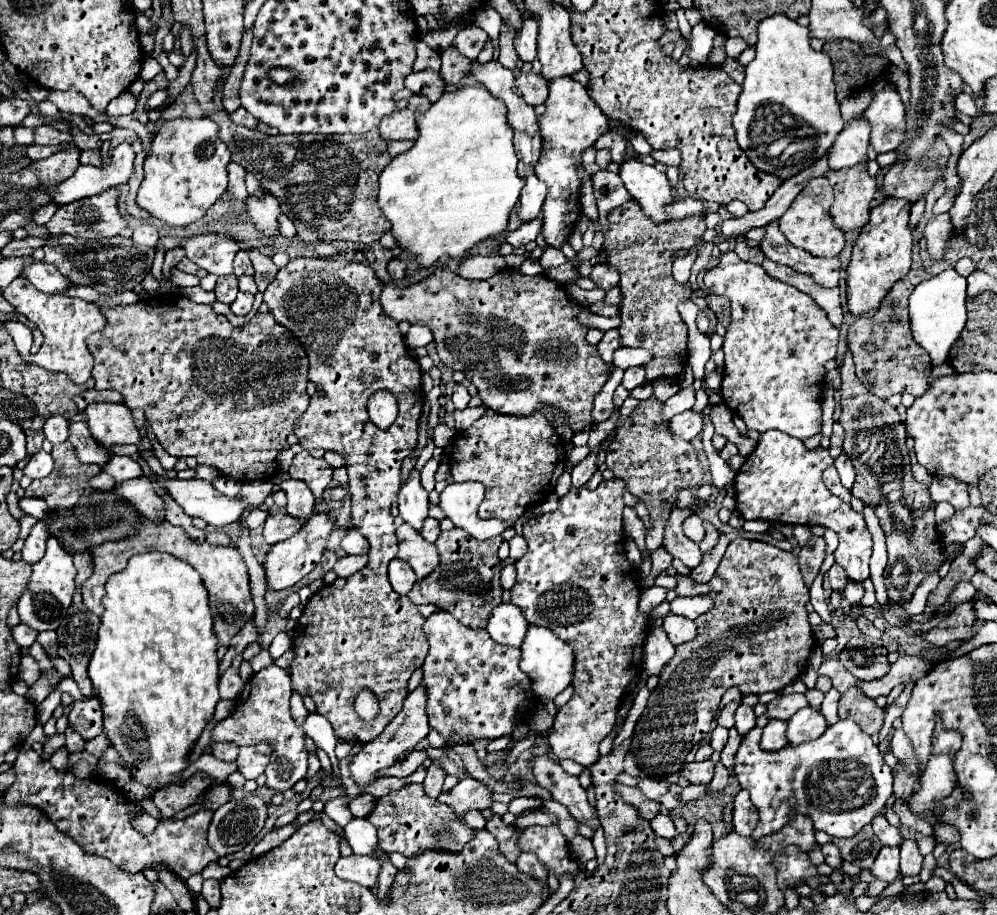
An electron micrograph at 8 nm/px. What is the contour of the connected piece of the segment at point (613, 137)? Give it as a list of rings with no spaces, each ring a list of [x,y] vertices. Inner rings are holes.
[[[606,132],[604,136],[600,136],[600,140],[596,140],[594,144],[596,150],[610,150],[610,162],[620,166],[626,160],[626,148],[628,148],[628,138],[618,134],[618,132]]]

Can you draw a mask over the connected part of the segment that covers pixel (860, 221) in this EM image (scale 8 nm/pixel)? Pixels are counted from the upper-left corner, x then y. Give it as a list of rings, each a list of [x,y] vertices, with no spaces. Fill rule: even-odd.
[[[868,160],[830,172],[828,180],[834,184],[834,204],[830,212],[836,226],[844,232],[864,228],[870,214],[870,200],[876,192],[876,180],[868,174]]]

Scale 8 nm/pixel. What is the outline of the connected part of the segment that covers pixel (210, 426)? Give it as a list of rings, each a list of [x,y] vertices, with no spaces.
[[[166,292],[166,294],[158,294],[154,298],[148,300],[138,300],[134,304],[118,304],[118,306],[98,306],[100,312],[106,318],[106,326],[100,332],[94,332],[92,336],[88,336],[86,344],[88,350],[94,356],[94,370],[92,370],[92,378],[96,380],[96,390],[116,390],[124,396],[124,404],[130,410],[136,408],[144,408],[146,412],[146,420],[150,422],[150,432],[158,438],[158,442],[164,446],[164,450],[176,458],[188,458],[194,456],[198,460],[198,464],[206,464],[206,466],[214,466],[218,468],[224,476],[238,480],[238,482],[250,482],[250,480],[268,480],[274,474],[278,474],[278,464],[276,464],[276,456],[280,450],[290,448],[290,444],[286,442],[286,436],[292,432],[294,428],[294,420],[308,408],[308,400],[310,396],[306,394],[306,384],[308,384],[308,358],[304,348],[298,344],[296,336],[286,330],[284,326],[280,326],[272,314],[260,314],[256,312],[250,320],[250,324],[246,326],[232,326],[226,316],[216,314],[212,310],[212,306],[204,306],[204,304],[196,304],[190,298],[178,294],[178,292]]]

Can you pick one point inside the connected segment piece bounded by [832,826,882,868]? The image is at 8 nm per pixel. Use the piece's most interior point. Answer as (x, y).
(862, 849)

